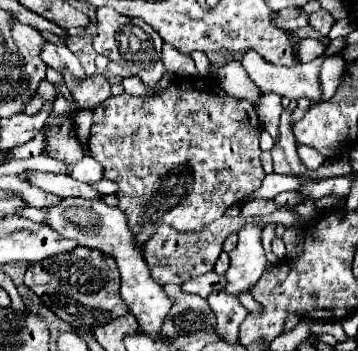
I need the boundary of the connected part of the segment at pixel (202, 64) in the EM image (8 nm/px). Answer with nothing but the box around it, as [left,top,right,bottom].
[191,51,211,77]

